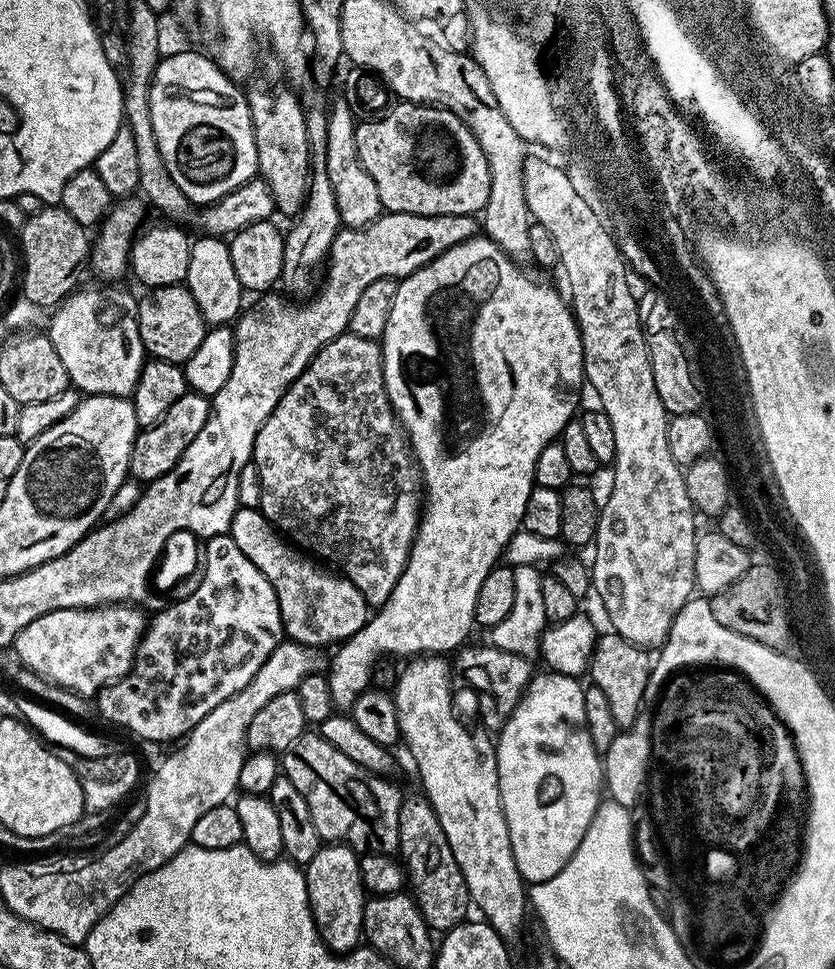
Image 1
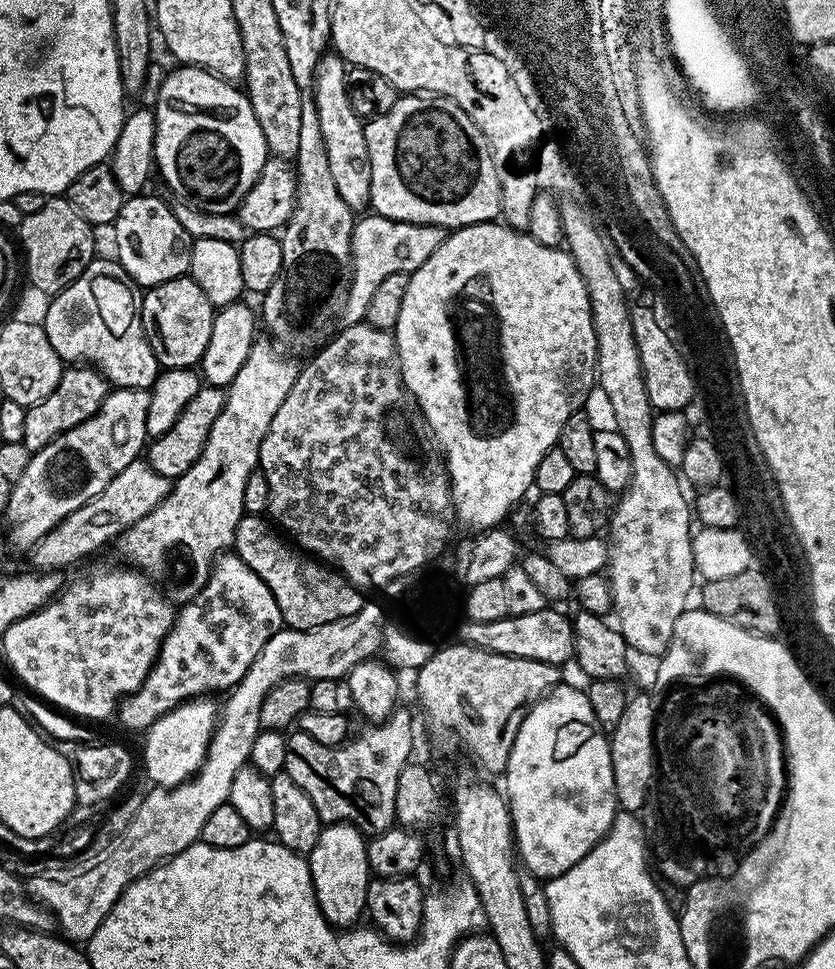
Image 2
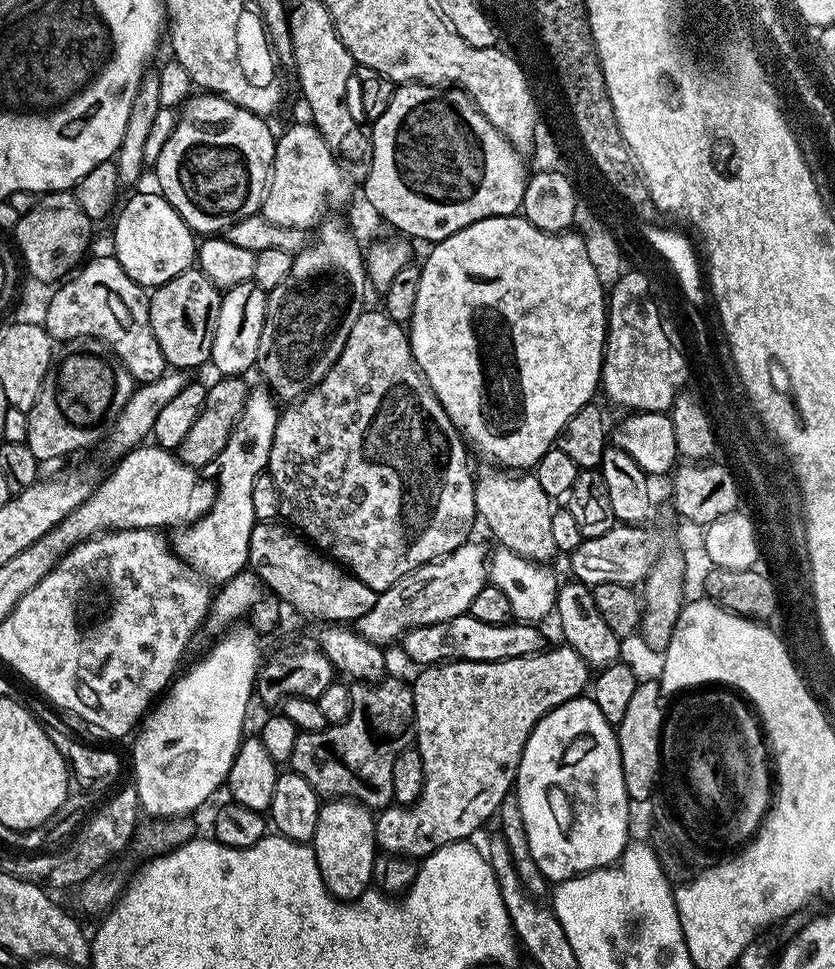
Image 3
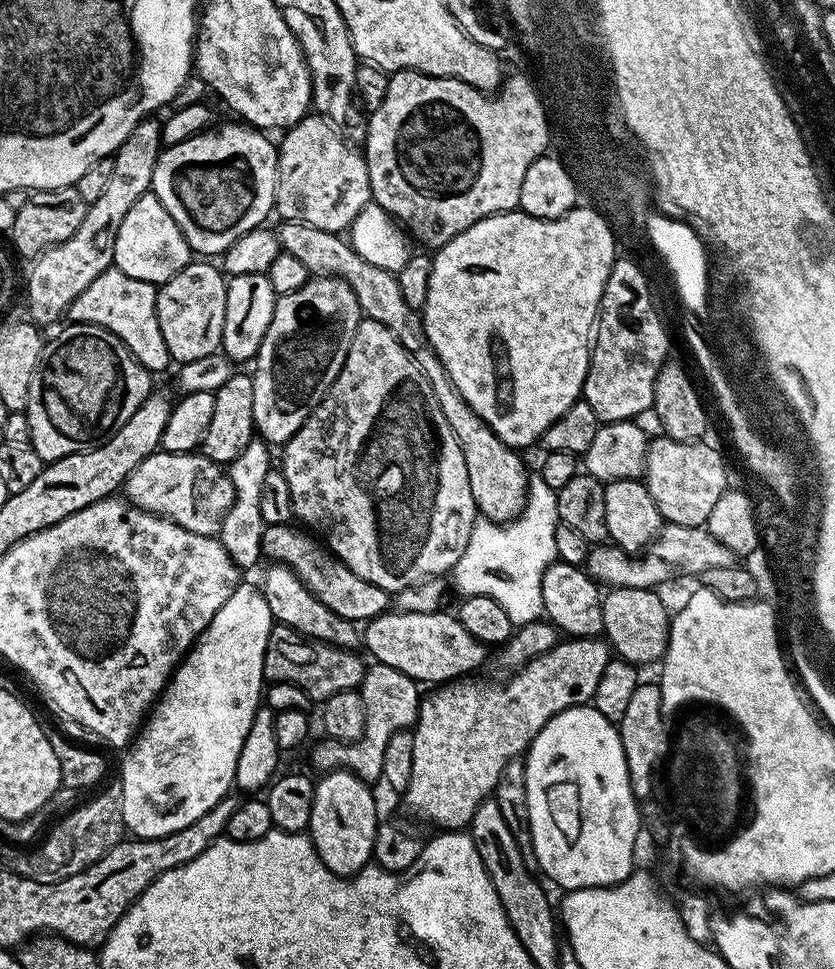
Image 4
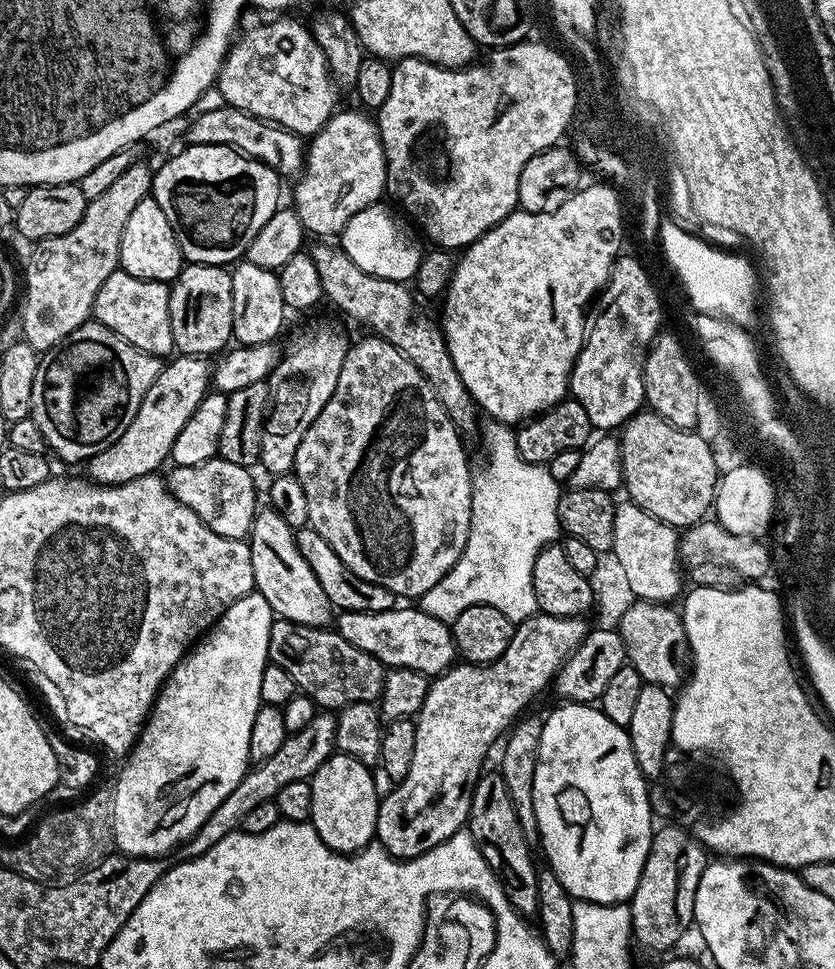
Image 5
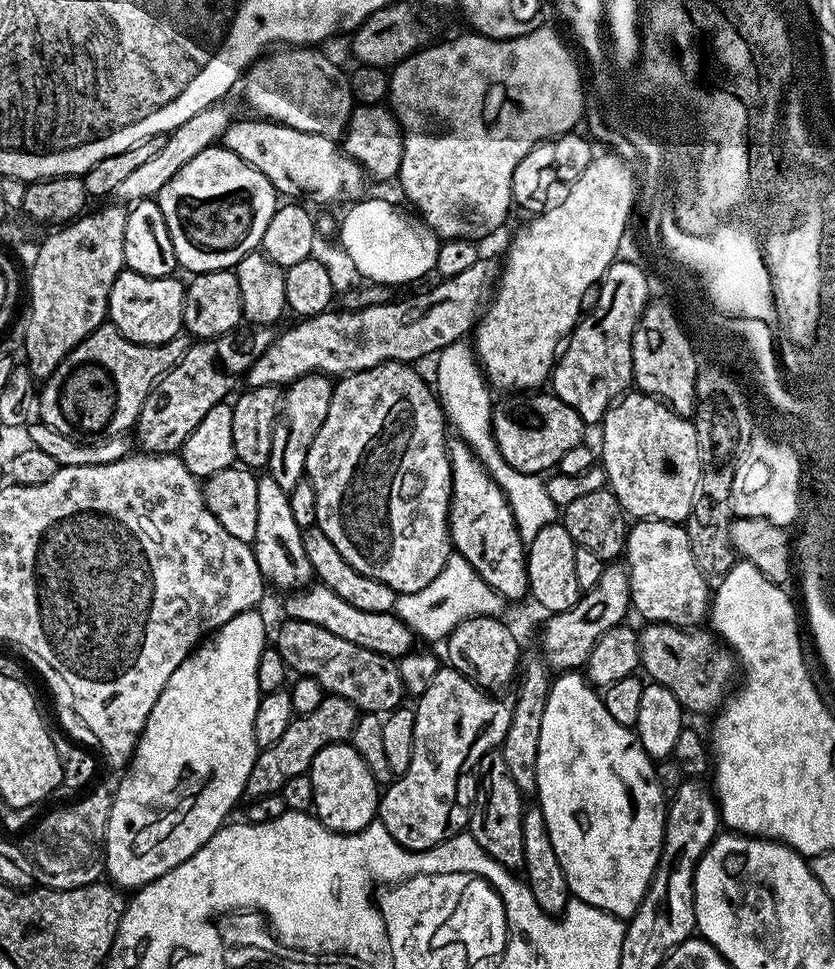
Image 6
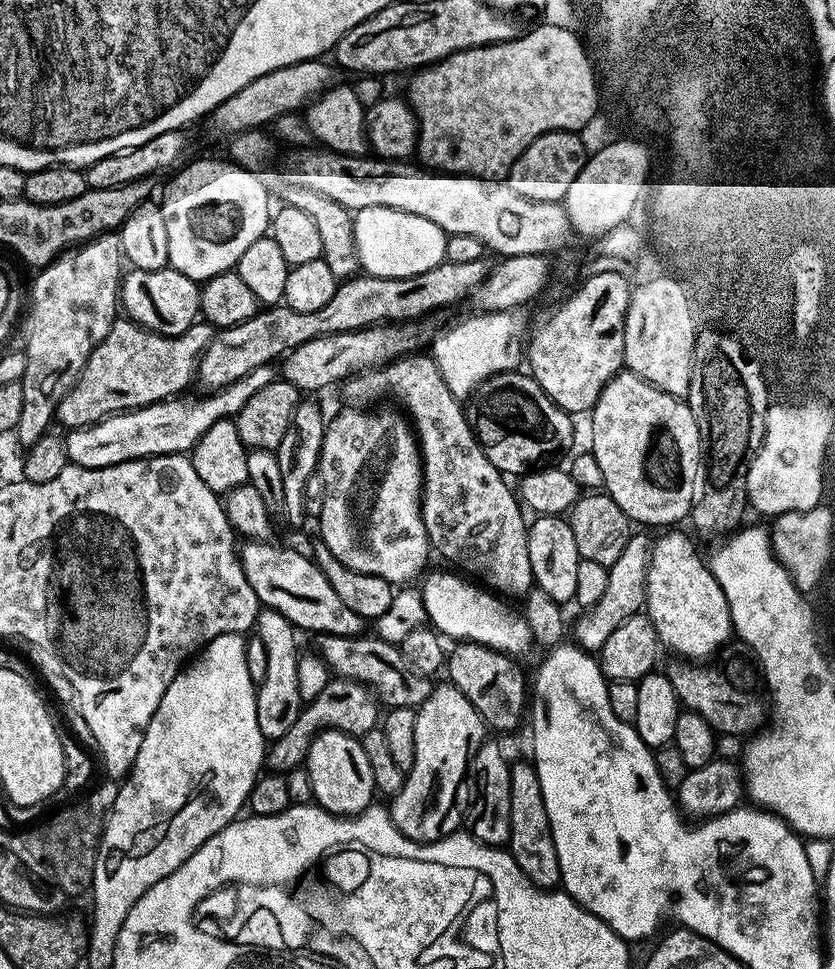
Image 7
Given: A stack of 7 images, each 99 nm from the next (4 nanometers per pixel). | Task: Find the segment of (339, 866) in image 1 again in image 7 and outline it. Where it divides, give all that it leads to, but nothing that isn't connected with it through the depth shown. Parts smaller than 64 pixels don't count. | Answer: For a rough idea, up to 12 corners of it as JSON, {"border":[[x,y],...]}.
{"border":[[318,733],[306,767],[313,801],[360,815],[377,795],[357,737]]}

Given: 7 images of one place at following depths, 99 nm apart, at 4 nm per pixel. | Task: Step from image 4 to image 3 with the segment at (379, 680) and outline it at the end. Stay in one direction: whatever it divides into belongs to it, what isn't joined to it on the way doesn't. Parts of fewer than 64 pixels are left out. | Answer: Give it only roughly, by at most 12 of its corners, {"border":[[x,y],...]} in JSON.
{"border":[[353,683],[350,714],[301,732],[291,771],[321,798],[393,803],[412,685]]}

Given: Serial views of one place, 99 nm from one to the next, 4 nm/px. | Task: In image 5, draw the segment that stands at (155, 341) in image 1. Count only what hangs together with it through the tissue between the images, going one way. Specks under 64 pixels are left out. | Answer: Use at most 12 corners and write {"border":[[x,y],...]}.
{"border":[[185,263],[168,293],[177,353],[233,339],[232,273]]}

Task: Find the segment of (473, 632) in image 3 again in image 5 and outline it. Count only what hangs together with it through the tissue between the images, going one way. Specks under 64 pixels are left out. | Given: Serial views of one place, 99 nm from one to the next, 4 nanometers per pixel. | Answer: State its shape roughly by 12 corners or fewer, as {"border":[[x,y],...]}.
{"border":[[419,606],[340,612],[334,628],[388,668],[435,678],[451,627]]}

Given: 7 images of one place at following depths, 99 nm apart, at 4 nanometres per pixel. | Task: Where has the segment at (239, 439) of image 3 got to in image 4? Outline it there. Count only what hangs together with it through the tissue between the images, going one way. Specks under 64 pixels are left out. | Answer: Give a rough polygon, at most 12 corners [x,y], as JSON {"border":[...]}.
{"border":[[254,438],[226,468],[236,497],[218,539],[237,568],[262,560],[269,445]]}

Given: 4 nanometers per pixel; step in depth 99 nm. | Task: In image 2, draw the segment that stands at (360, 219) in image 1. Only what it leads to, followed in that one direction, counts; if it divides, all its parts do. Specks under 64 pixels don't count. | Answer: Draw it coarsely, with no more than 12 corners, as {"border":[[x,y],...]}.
{"border":[[326,54],[314,95],[338,195],[353,214],[370,198],[365,121],[348,68]]}

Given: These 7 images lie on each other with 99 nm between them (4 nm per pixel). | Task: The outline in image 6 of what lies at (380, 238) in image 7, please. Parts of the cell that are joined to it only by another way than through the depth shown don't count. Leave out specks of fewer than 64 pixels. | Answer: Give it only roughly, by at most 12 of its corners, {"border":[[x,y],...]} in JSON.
{"border":[[361,198],[339,221],[373,284],[412,284],[440,240],[411,211]]}

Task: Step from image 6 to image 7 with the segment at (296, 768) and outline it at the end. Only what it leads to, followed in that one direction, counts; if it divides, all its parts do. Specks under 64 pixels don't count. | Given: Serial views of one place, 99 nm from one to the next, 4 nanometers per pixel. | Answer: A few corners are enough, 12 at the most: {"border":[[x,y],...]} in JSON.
{"border":[[333,675],[266,748],[269,772],[307,761],[318,733],[362,737],[382,705],[356,680]]}

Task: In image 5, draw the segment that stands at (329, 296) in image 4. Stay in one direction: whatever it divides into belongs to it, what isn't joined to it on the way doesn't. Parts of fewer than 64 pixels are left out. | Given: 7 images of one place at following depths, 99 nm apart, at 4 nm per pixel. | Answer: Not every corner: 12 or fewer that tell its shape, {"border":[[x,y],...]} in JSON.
{"border":[[316,328],[266,381],[260,464],[295,469],[302,434],[330,402],[349,347]]}

